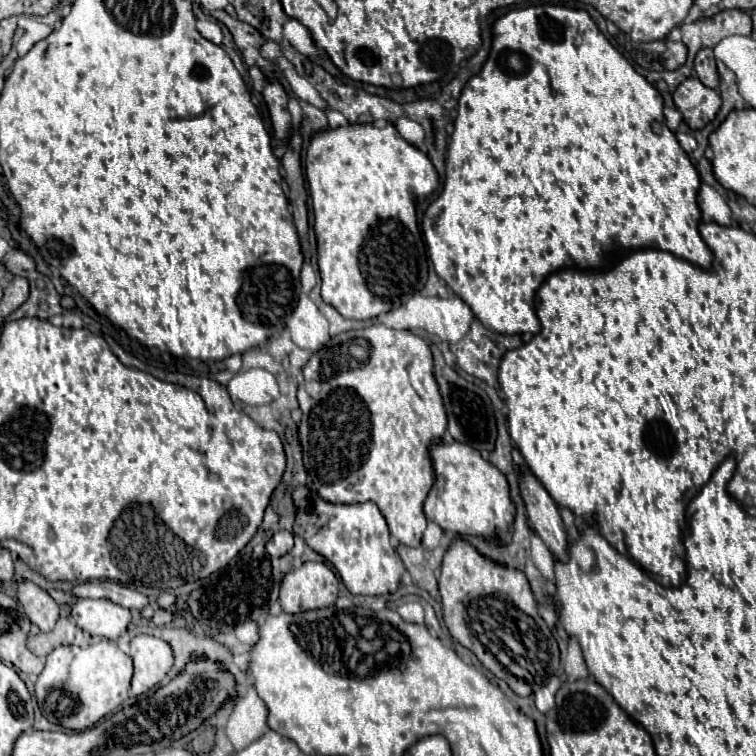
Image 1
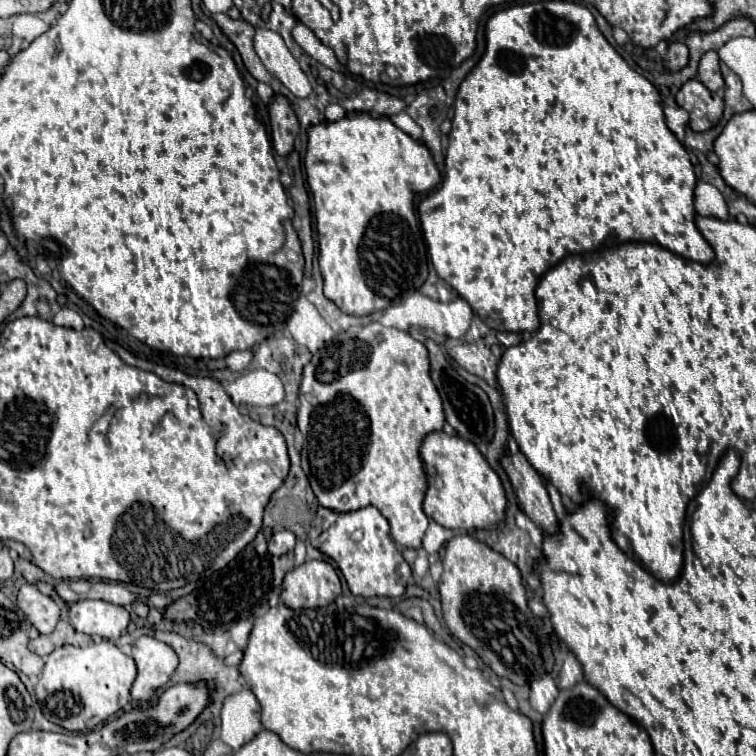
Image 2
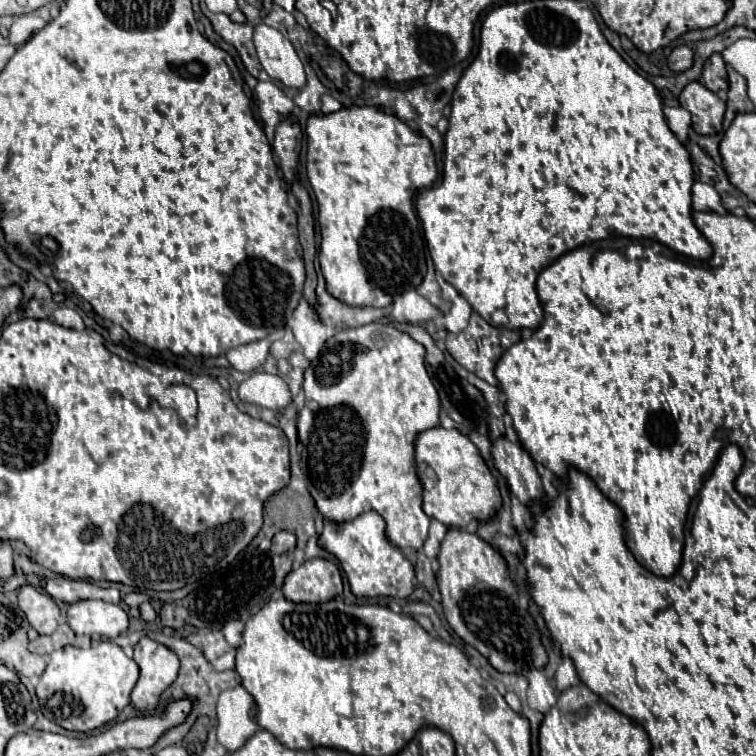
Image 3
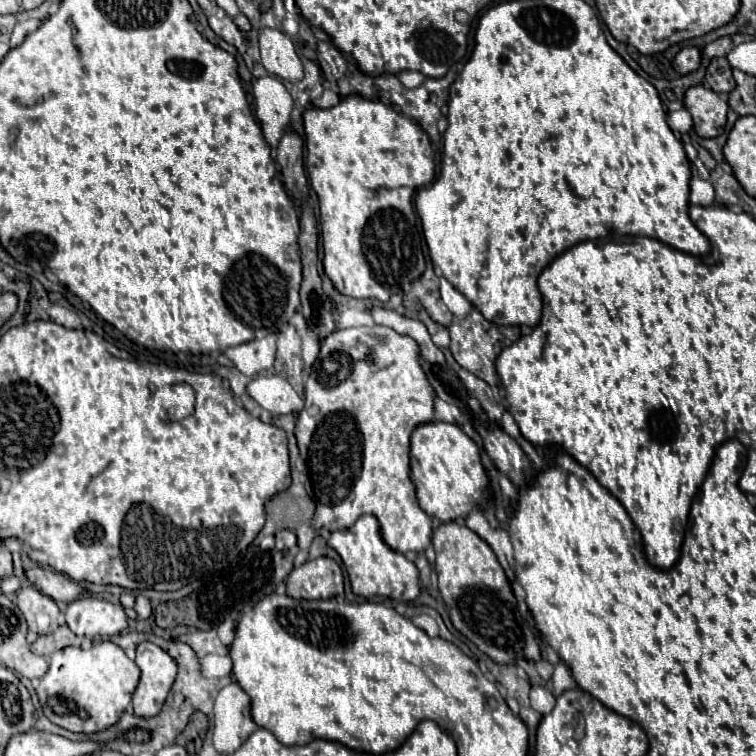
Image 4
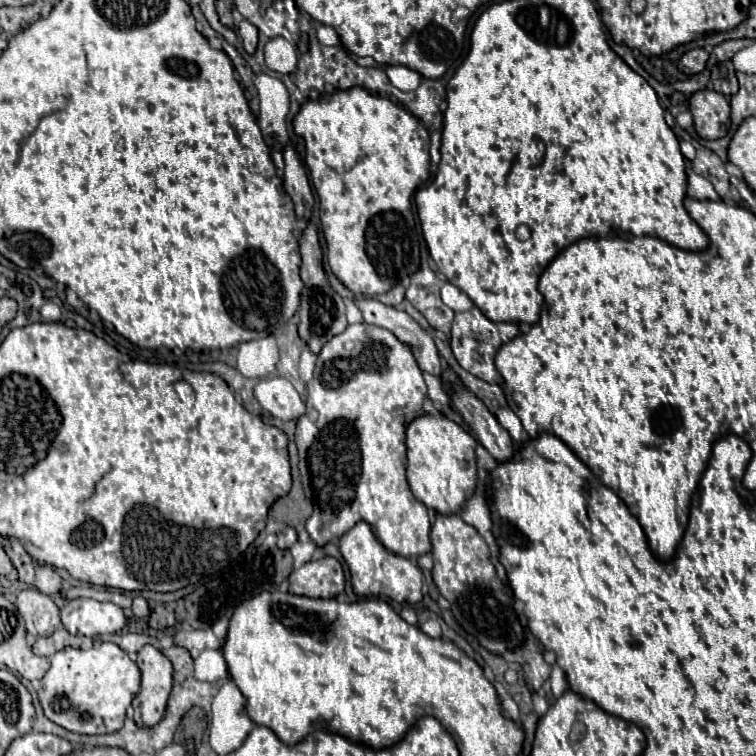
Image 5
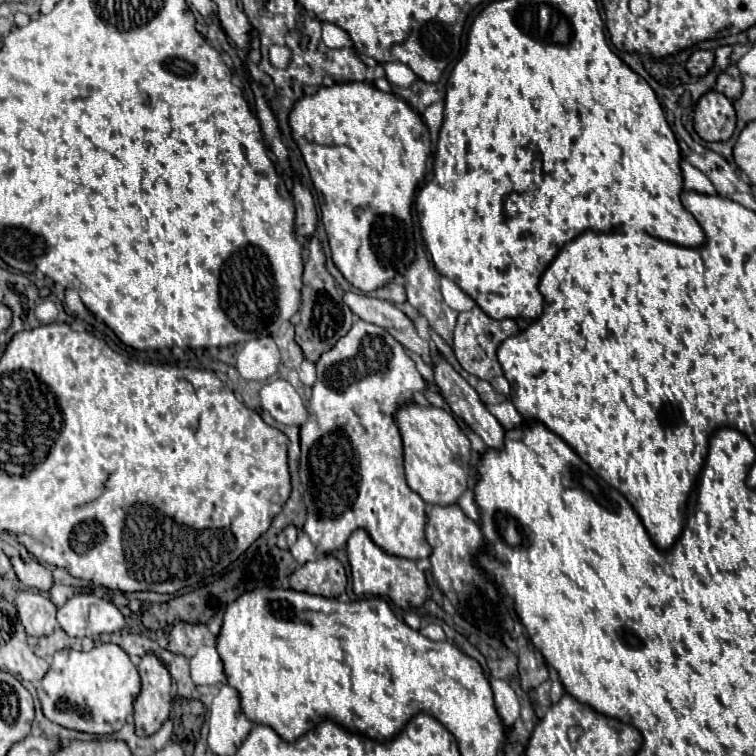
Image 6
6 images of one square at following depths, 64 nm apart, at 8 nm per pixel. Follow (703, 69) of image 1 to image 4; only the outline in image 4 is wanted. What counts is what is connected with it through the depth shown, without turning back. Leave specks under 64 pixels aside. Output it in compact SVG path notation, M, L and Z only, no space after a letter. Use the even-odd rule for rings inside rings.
M714 58L706 70L706 86L714 92L732 92L736 86L732 80L732 70L726 58Z

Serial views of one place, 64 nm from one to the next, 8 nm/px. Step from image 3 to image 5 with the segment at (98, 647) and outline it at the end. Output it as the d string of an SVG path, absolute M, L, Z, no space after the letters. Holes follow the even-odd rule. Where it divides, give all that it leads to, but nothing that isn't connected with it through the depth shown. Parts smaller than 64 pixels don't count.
M100 642L90 650L64 648L56 652L50 660L52 660L50 670L42 678L40 690L38 690L38 698L48 720L78 734L108 734L122 728L126 710L132 704L132 698L136 696L136 692L140 690L140 670L136 662L132 662L120 646L112 642Z

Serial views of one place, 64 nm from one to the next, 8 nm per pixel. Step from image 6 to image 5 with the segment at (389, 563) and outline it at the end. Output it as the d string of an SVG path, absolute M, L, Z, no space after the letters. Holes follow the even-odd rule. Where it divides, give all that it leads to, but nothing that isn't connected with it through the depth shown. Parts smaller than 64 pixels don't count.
M360 520L354 528L350 528L346 534L340 536L338 548L344 556L344 562L350 570L350 582L358 596L386 596L390 600L396 600L398 604L416 604L422 600L422 572L420 568L398 554L388 552L378 538L374 536L374 530L368 522Z

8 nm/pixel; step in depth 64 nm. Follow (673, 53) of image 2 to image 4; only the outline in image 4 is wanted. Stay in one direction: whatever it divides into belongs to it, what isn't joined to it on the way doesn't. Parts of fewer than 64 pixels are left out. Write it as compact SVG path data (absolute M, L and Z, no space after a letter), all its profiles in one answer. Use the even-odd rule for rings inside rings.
M684 46L672 60L672 68L678 74L694 72L700 66L700 50L696 46Z

